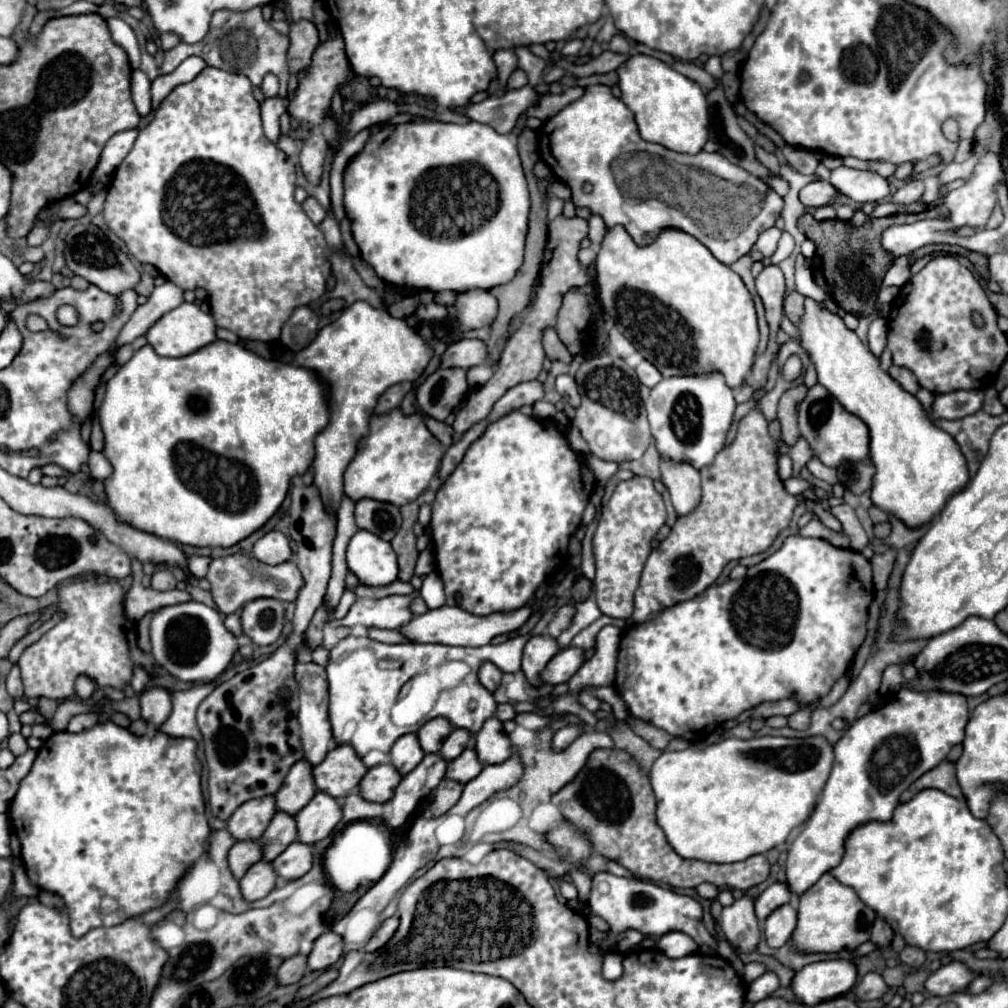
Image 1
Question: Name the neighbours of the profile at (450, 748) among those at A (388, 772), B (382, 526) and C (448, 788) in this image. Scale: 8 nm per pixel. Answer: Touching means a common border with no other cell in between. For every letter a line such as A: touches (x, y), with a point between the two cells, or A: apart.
A: apart
B: apart
C: apart

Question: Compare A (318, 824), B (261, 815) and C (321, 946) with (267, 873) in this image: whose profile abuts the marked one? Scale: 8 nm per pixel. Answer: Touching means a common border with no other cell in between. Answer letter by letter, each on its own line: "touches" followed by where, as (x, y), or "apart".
A: apart
B: apart
C: apart

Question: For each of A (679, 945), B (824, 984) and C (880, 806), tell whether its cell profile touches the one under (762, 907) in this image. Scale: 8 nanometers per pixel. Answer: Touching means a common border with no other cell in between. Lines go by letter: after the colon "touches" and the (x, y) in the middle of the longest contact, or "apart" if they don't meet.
A: apart
B: apart
C: touches (789, 890)

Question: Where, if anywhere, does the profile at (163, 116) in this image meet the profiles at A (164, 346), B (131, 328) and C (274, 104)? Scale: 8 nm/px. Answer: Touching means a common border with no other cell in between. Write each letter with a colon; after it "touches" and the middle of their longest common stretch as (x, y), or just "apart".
A: touches (212, 317)
B: touches (177, 284)
C: touches (262, 127)

